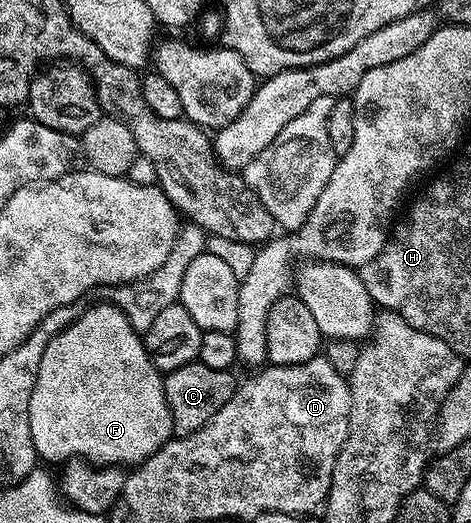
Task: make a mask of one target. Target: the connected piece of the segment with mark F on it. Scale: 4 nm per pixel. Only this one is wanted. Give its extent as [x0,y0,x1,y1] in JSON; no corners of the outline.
[30,303,172,467]

